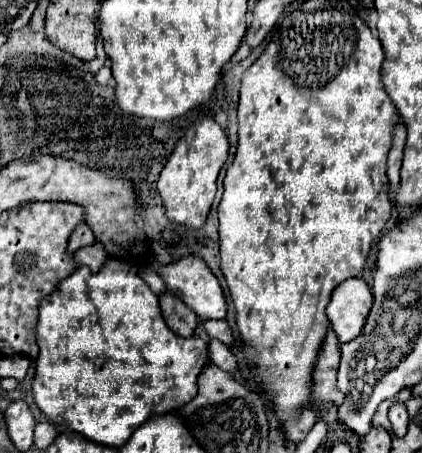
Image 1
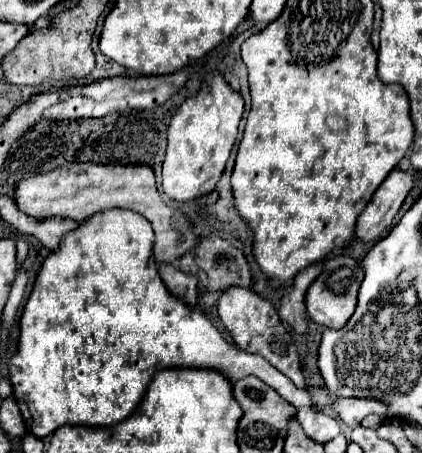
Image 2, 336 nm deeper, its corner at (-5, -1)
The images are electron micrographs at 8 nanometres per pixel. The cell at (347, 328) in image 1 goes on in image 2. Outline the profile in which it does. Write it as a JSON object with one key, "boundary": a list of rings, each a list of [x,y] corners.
{"boundary":[[[338,253],[332,259],[324,261],[322,273],[316,277],[316,281],[310,285],[310,289],[306,293],[308,315],[318,325],[324,325],[328,329],[342,329],[356,309],[356,295],[358,295],[358,287],[362,283],[362,277],[364,277],[362,267],[350,255]]]}

